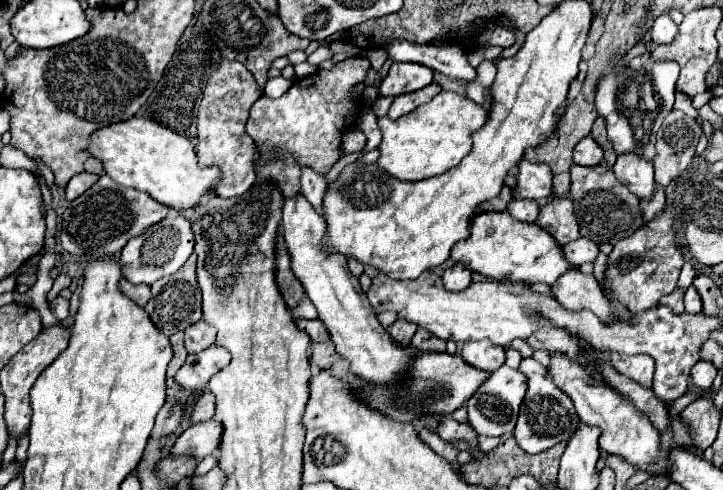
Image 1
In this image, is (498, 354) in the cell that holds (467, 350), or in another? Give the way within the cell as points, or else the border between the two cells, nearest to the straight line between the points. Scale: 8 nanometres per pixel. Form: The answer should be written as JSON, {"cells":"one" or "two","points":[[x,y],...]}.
{"cells":"one","points":[[481,354]]}

